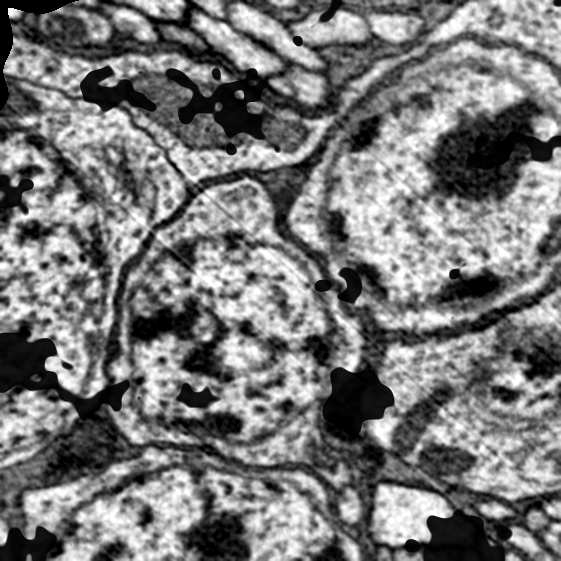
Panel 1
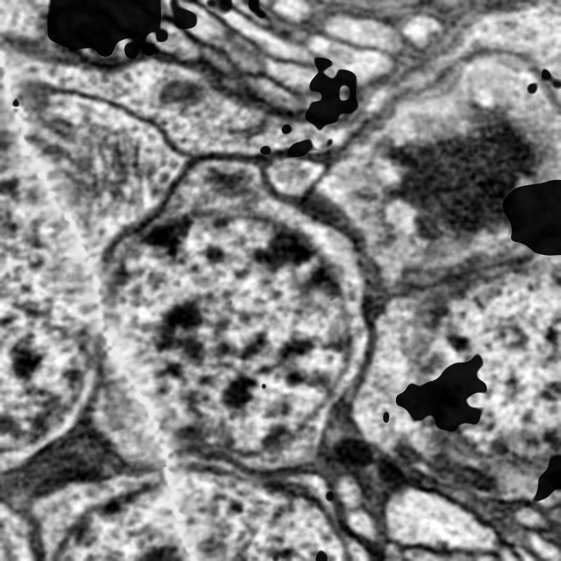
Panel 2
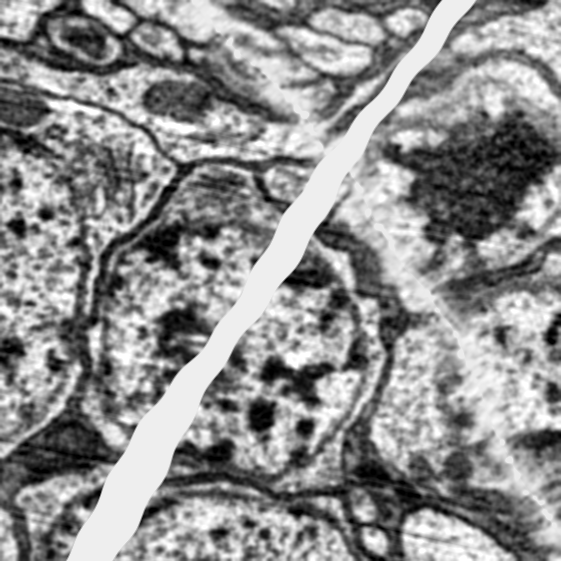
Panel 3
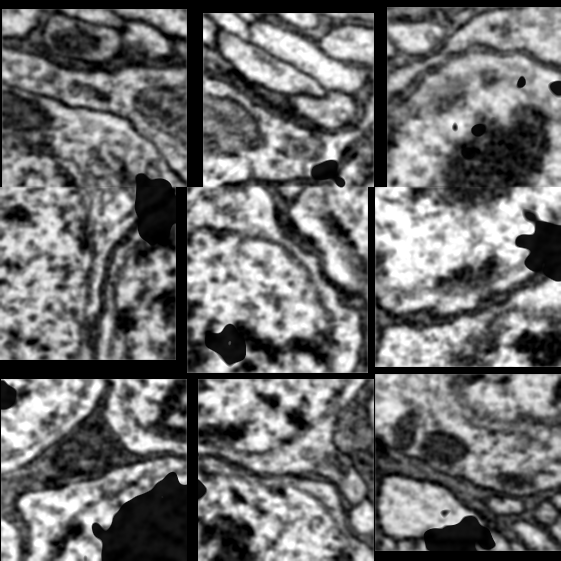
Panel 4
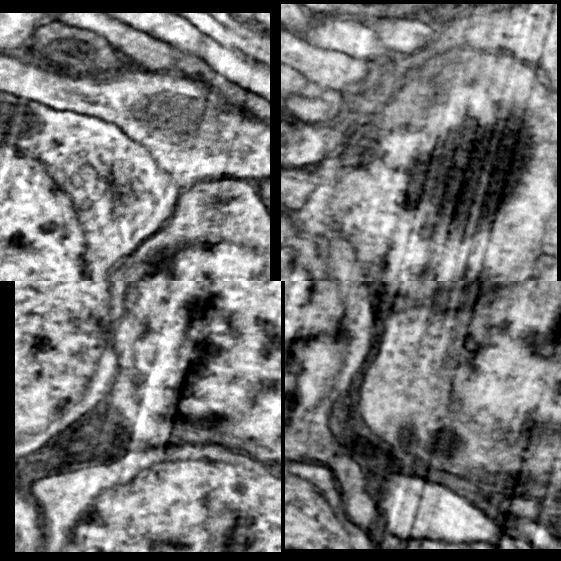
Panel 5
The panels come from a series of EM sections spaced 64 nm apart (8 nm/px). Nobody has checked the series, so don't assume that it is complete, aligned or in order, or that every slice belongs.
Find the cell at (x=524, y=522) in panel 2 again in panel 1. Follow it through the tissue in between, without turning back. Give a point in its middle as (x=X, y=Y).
(x=492, y=509)

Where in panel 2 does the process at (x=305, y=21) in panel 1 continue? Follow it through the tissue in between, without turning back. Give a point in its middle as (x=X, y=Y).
(x=360, y=32)

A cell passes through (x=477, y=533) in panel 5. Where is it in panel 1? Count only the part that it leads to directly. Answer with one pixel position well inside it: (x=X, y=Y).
(x=402, y=516)

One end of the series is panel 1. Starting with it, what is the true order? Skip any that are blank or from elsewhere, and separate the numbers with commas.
1, 4, 5, 3, 2

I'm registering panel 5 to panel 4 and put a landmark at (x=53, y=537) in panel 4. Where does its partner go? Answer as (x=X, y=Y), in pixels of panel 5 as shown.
(x=66, y=522)

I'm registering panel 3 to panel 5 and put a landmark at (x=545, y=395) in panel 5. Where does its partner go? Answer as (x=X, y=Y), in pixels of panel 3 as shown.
(x=539, y=402)

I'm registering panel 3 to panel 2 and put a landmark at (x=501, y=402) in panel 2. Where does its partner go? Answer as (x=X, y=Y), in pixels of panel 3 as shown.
(x=500, y=406)

